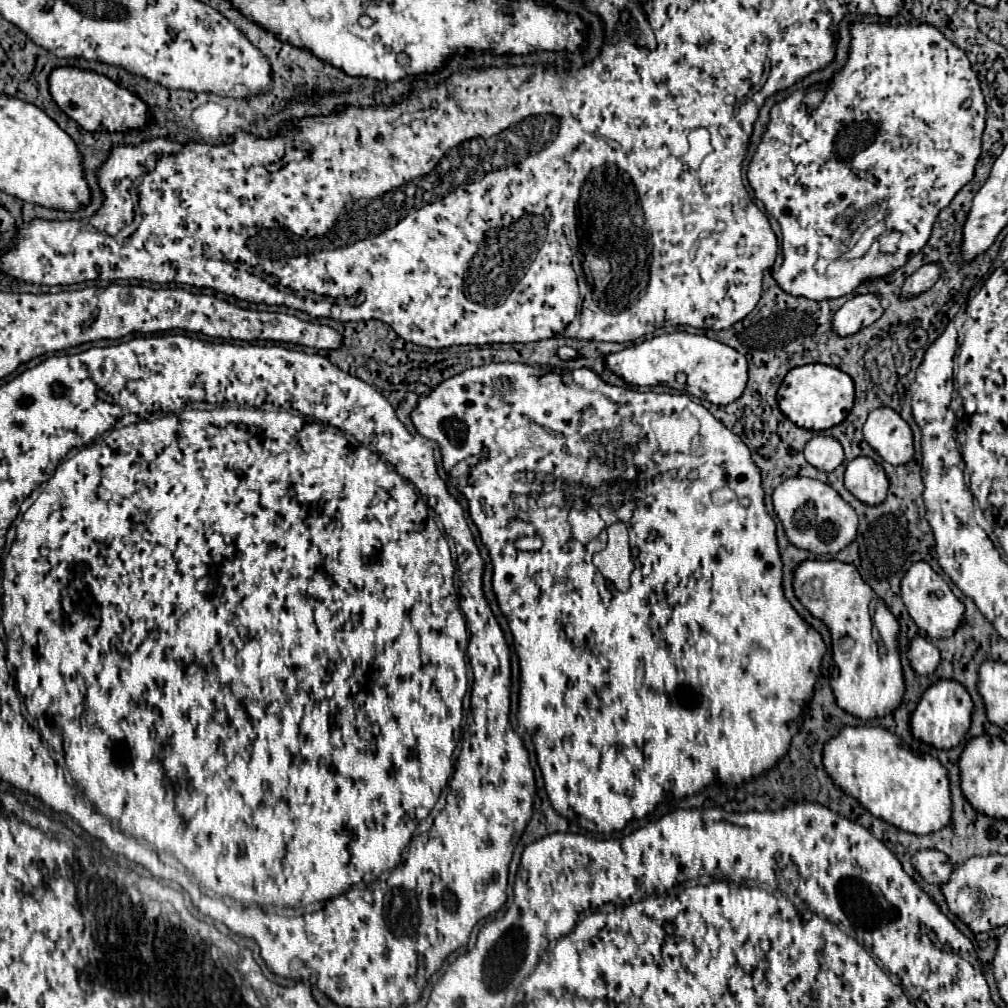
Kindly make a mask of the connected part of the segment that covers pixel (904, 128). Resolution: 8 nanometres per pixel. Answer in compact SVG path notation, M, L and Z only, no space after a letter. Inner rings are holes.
M854 23L850 27L850 51L848 51L848 59L846 65L842 67L840 77L836 77L828 89L826 95L822 97L822 101L816 107L816 115L814 109L810 109L804 101L802 101L802 93L794 91L790 97L786 97L784 101L776 103L770 109L770 121L766 125L766 131L760 139L760 145L756 149L756 153L750 159L748 165L748 181L750 187L754 189L754 195L764 203L766 211L780 223L782 227L782 255L784 255L784 263L782 267L772 273L774 281L778 283L778 287L792 295L792 297L806 297L810 301L824 301L824 299L838 299L842 295L850 295L854 293L860 283L868 283L866 279L878 279L878 277L888 277L890 273L894 273L896 269L900 269L906 263L906 257L916 255L926 241L930 239L932 233L932 225L938 217L938 213L950 205L950 201L954 199L954 195L968 185L974 179L974 167L978 163L978 157L982 153L982 133L984 133L984 123L986 123L986 103L984 103L984 95L980 89L980 81L978 75L972 71L970 61L964 53L964 49L960 49L958 45L954 45L952 41L948 41L936 27L928 25L928 23L904 23L904 25L882 25L882 23ZM874 217L876 221L884 221L888 229L898 229L902 233L902 239L898 243L898 253L896 255L880 255L878 253L878 243L872 245L872 249L862 255L860 259L850 259L850 261L842 261L836 259L836 263L832 267L826 269L824 275L818 275L814 271L814 263L818 257L834 257L840 255L844 251L848 251L852 247L852 237L858 231L858 227L868 219Z

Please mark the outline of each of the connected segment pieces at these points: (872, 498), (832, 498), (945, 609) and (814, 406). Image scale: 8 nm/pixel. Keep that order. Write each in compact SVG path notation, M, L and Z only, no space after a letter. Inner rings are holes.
M856 457L848 463L844 487L864 505L880 505L888 493L888 477L880 463L870 457Z
M790 477L774 489L772 503L776 517L784 527L788 543L798 549L806 549L818 555L838 553L856 537L858 517L854 509L830 485L822 481L808 477Z
M924 561L914 563L908 569L908 573L904 575L904 579L902 579L902 601L904 601L910 617L918 625L918 629L926 631L928 637L932 637L932 639L950 637L956 631L956 627L960 625L960 619L962 619L962 613L964 613L964 605L954 597L954 593L944 583L944 579L936 571L932 571L932 567L928 563L924 563ZM936 589L942 591L940 599L930 597L930 593L936 591Z
M822 363L802 365L802 367L794 367L786 375L784 385L778 389L776 399L778 399L780 411L794 425L810 431L824 431L842 423L850 413L854 403L854 383L844 371L836 367L822 365Z

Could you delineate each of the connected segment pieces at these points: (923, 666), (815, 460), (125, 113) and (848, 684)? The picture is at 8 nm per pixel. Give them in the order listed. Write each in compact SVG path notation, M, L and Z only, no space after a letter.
M916 635L908 643L908 663L918 675L930 675L934 673L936 665L940 661L940 651L924 637Z
M814 437L804 447L804 457L820 471L834 471L844 461L842 445L834 437Z
M56 67L48 77L50 95L56 105L72 117L86 131L124 131L124 129L140 129L146 123L146 105L138 97L134 97L128 89L122 89L106 75L78 69L78 67Z
M802 561L794 571L792 587L798 601L830 631L832 661L838 667L838 679L830 679L830 687L834 691L838 707L858 719L884 717L886 713L894 711L904 695L902 665L896 653L898 621L886 609L886 605L882 605L878 595L862 581L862 577L858 577L858 571L852 565L842 565L840 561Z

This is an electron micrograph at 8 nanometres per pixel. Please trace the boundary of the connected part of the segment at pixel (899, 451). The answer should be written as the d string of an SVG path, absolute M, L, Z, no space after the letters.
M880 407L870 413L864 425L868 445L888 463L904 465L914 455L912 431L908 423L890 407Z

